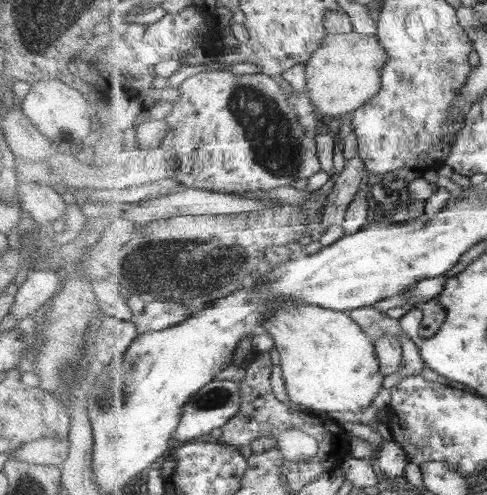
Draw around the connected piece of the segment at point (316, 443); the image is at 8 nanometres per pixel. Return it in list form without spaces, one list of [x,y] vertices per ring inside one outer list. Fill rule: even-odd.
[[[293,428],[274,437],[277,439],[276,447],[284,453],[288,461],[309,461],[320,452],[320,441],[303,430]]]

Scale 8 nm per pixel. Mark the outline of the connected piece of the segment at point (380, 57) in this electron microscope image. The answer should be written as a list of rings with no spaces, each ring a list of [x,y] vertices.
[[[360,32],[328,35],[325,43],[306,64],[306,83],[311,99],[326,119],[339,119],[365,107],[384,86],[383,70],[390,61],[378,34]]]

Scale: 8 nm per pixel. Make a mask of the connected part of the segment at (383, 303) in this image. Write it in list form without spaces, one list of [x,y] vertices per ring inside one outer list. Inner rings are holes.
[[[432,277],[426,280],[421,280],[416,286],[408,289],[400,296],[381,300],[373,304],[378,310],[390,310],[391,308],[405,307],[412,303],[428,302],[429,300],[436,299],[439,294],[444,292],[446,282],[450,277]]]

